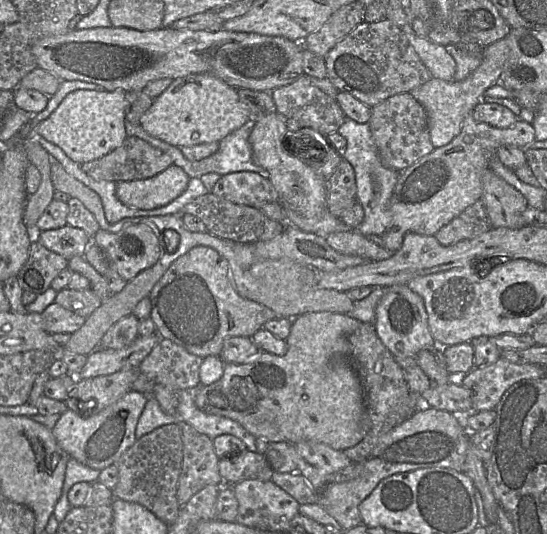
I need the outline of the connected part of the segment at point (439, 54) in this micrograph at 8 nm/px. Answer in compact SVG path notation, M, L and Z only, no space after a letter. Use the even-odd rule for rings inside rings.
M409 24L401 29L408 37L409 42L430 71L432 78L453 81L456 63L449 50L427 38L415 34Z

